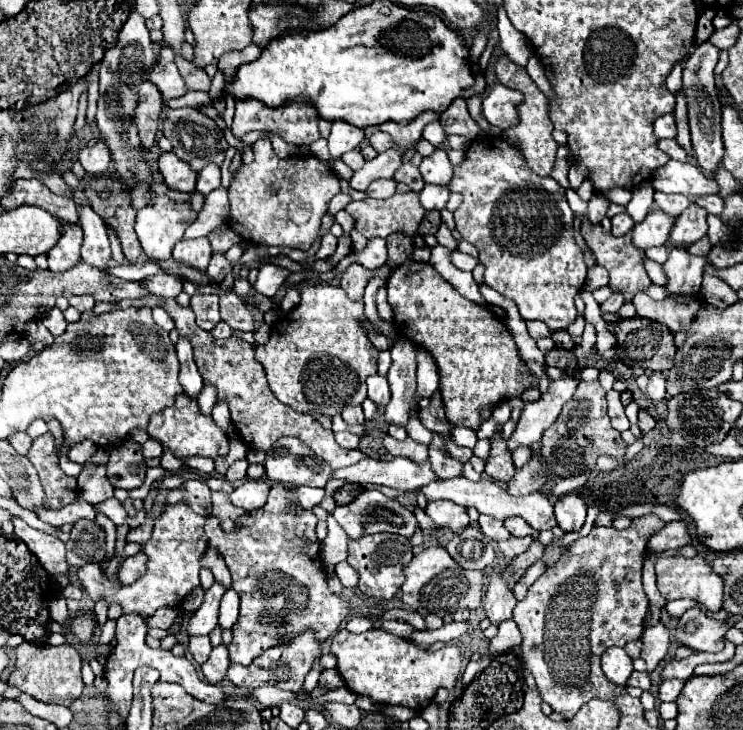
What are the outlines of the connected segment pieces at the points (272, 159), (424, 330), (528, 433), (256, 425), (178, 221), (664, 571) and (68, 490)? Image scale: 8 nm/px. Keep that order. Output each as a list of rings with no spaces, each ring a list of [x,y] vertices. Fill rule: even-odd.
[[[269,139],[253,143],[255,161],[243,165],[229,187],[229,227],[237,231],[245,241],[267,247],[289,247],[307,251],[315,241],[321,225],[321,217],[327,213],[329,199],[339,193],[339,181],[329,169],[315,157],[307,157],[311,163],[297,163],[297,157],[279,159]],[[283,161],[289,161],[283,171]],[[311,167],[311,173],[301,173]]]
[[[411,259],[405,261],[391,271],[385,289],[389,305],[393,309],[393,325],[399,337],[409,339],[415,347],[429,351],[435,359],[435,365],[439,369],[439,391],[443,397],[445,415],[453,425],[477,431],[483,423],[483,407],[497,407],[507,399],[521,397],[521,393],[529,387],[539,387],[539,377],[521,359],[515,339],[505,323],[499,321],[487,307],[465,299],[449,281],[439,275],[439,271],[431,263],[419,263]]]
[[[579,373],[575,377],[565,375],[559,381],[551,381],[547,393],[541,395],[539,401],[525,403],[517,429],[507,441],[507,449],[515,451],[521,445],[533,447],[535,443],[539,443],[541,433],[559,417],[563,405],[573,397],[577,385],[579,385]]]
[[[165,299],[165,311],[169,311],[171,319],[177,325],[179,335],[189,337],[193,351],[195,351],[195,363],[199,367],[199,373],[205,381],[209,381],[217,389],[217,401],[225,401],[231,411],[231,423],[239,435],[239,439],[249,447],[257,451],[267,451],[279,437],[291,435],[305,441],[317,457],[321,457],[325,463],[331,465],[331,469],[353,465],[367,455],[359,449],[349,451],[337,445],[333,439],[333,431],[325,429],[317,419],[309,417],[309,413],[299,413],[289,409],[287,405],[281,405],[277,397],[273,397],[273,391],[267,385],[267,373],[261,363],[255,361],[255,347],[243,341],[241,337],[231,335],[229,339],[215,339],[209,331],[197,327],[193,311],[189,307],[179,307],[175,299]]]
[[[155,197],[153,205],[147,205],[145,209],[141,209],[137,213],[137,221],[135,221],[135,233],[137,239],[141,243],[141,249],[145,251],[145,255],[149,257],[149,263],[159,263],[159,261],[167,261],[171,257],[173,245],[177,241],[183,239],[185,229],[197,219],[197,215],[193,213],[189,203],[175,203],[167,197]]]
[[[661,557],[655,563],[655,567],[657,567],[657,587],[667,601],[693,599],[695,603],[699,603],[707,611],[719,611],[721,609],[723,583],[721,583],[721,577],[717,577],[717,573],[713,573],[711,565],[705,559],[701,559],[701,557],[693,557],[693,559]]]
[[[51,433],[35,439],[27,457],[41,477],[45,489],[45,505],[49,509],[61,509],[77,497],[77,481],[61,471]]]

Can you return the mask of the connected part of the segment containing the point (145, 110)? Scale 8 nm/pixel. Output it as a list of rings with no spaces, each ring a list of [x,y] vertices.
[[[143,81],[139,85],[139,105],[135,113],[135,121],[139,121],[139,137],[141,145],[149,149],[155,143],[159,125],[161,125],[161,115],[163,115],[163,95],[151,81]]]

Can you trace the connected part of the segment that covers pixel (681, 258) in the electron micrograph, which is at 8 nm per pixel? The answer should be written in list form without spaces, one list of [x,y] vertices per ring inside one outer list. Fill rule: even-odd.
[[[671,249],[667,261],[663,263],[663,273],[667,277],[665,291],[669,295],[699,293],[705,267],[709,267],[707,257],[689,255],[685,249]]]

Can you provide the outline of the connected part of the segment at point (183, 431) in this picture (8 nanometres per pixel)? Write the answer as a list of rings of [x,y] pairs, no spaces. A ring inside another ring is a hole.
[[[185,395],[177,397],[173,407],[157,413],[157,417],[151,417],[147,433],[153,439],[157,439],[159,443],[163,443],[181,461],[195,457],[195,455],[215,459],[219,455],[227,455],[227,451],[229,451],[227,435],[213,423],[211,417],[205,417],[199,413],[197,401],[189,401],[189,397],[185,397]]]

